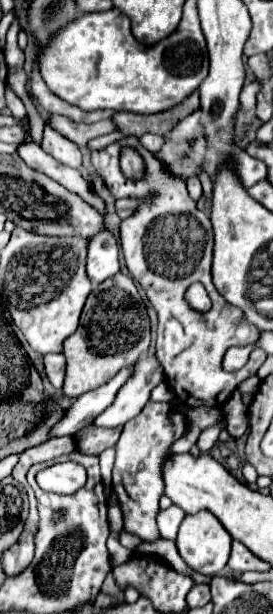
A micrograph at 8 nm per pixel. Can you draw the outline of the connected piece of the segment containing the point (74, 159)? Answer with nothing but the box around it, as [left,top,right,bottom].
[39,124,83,168]

